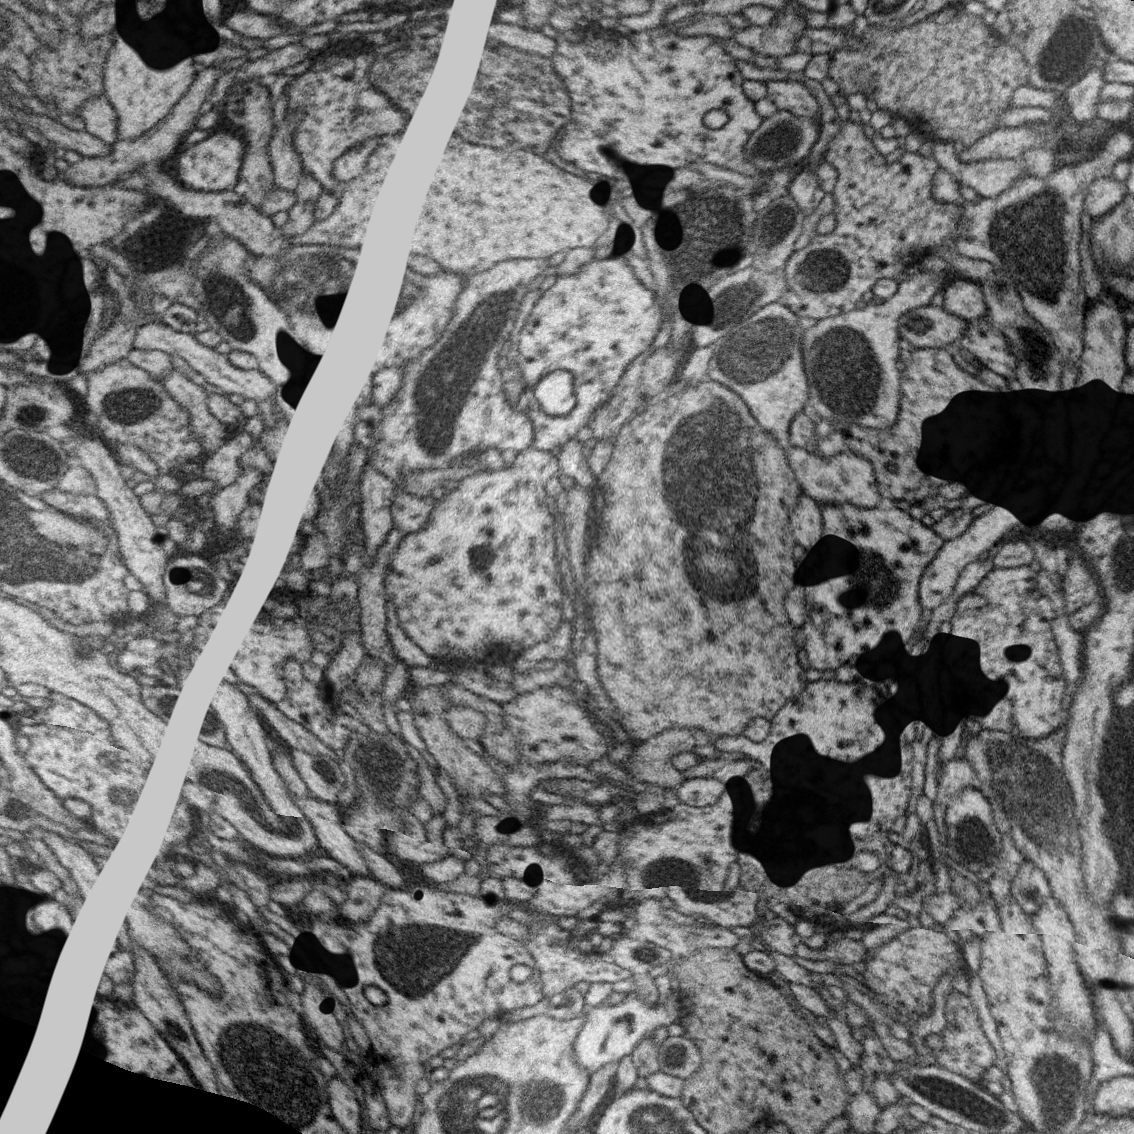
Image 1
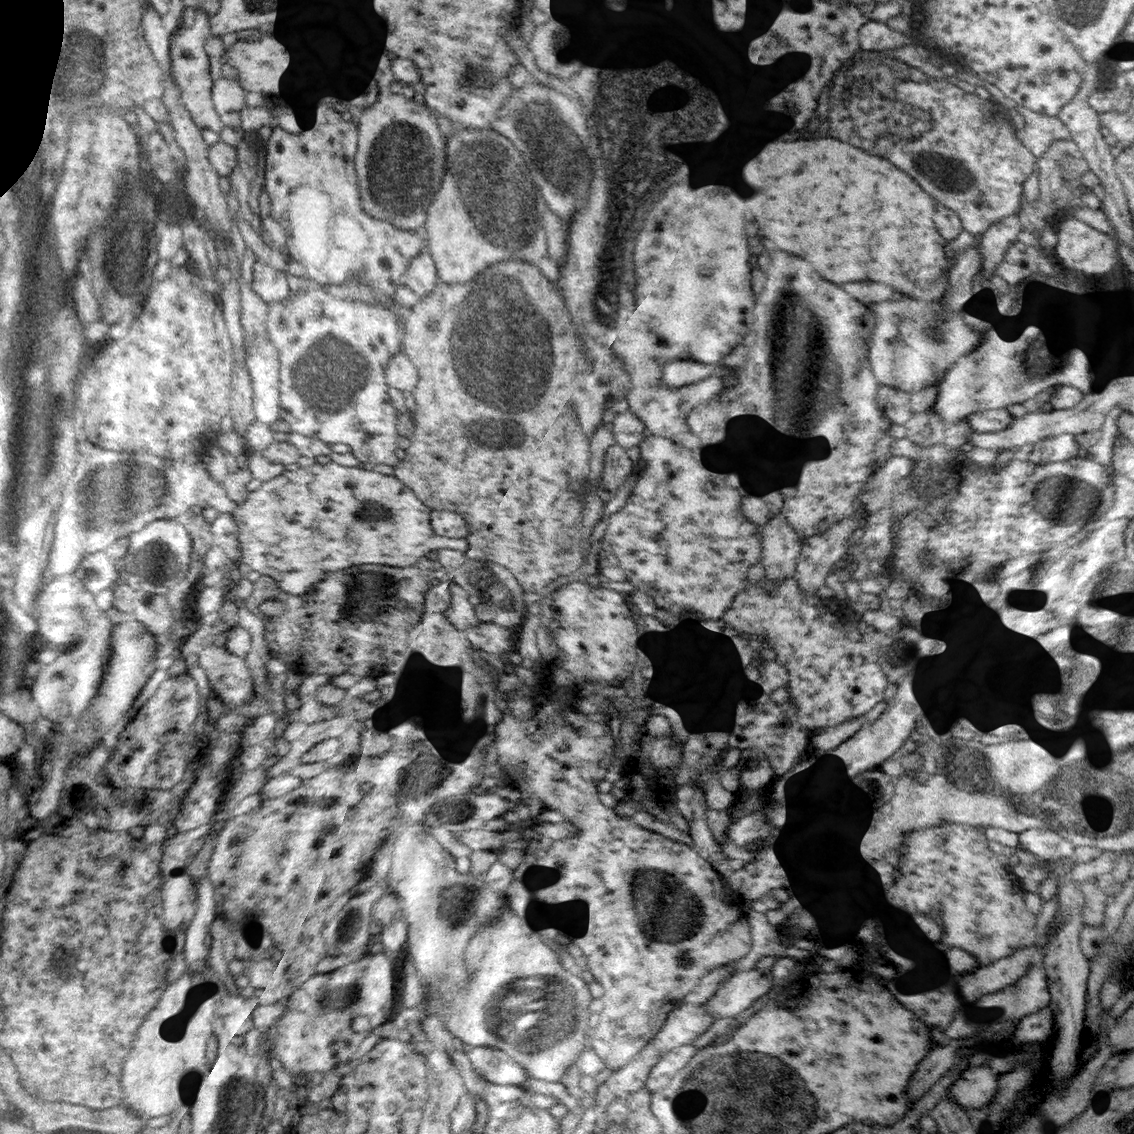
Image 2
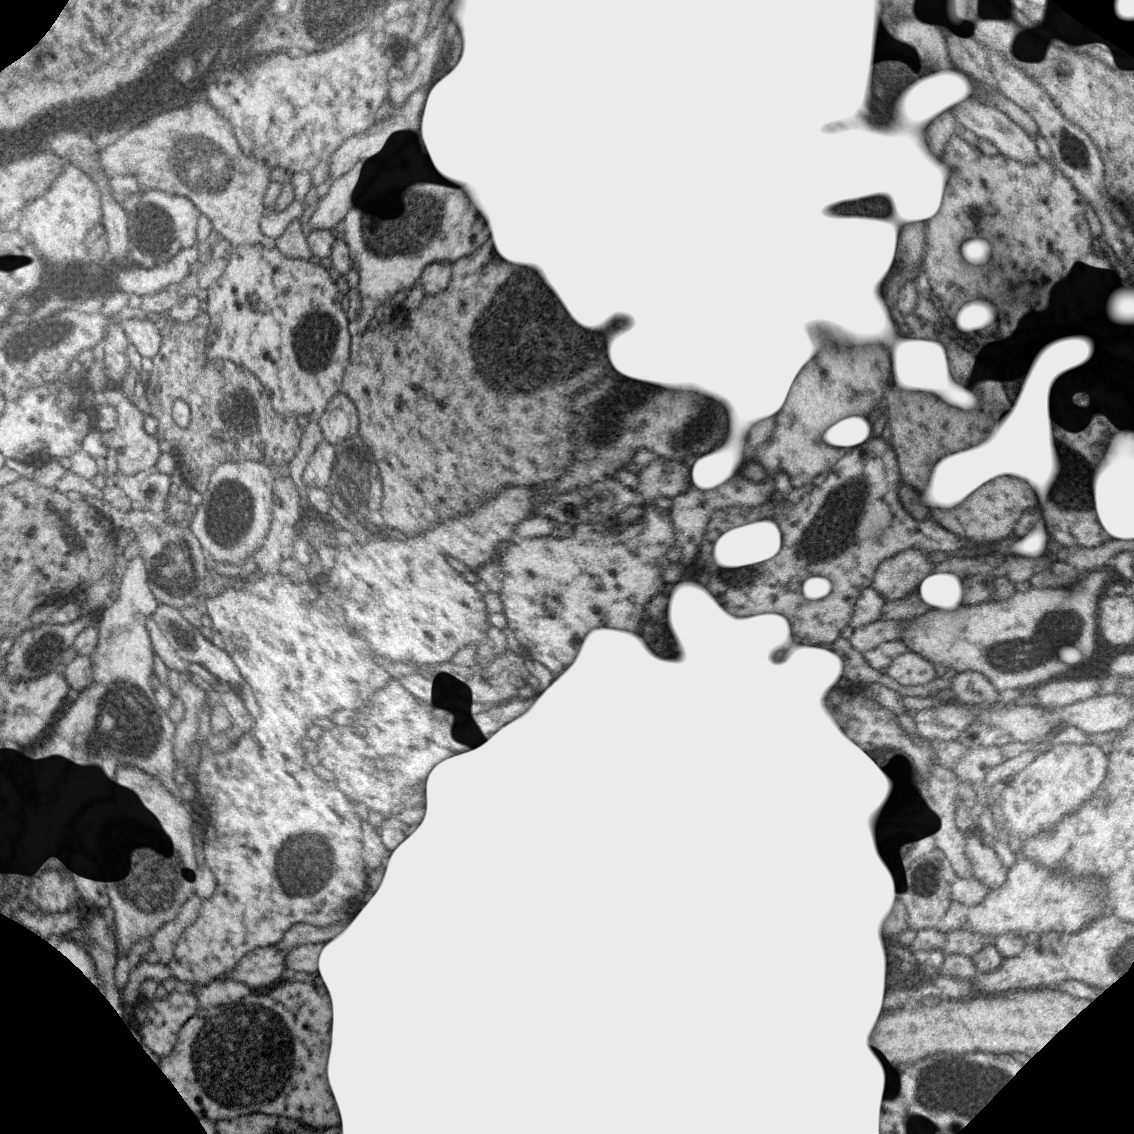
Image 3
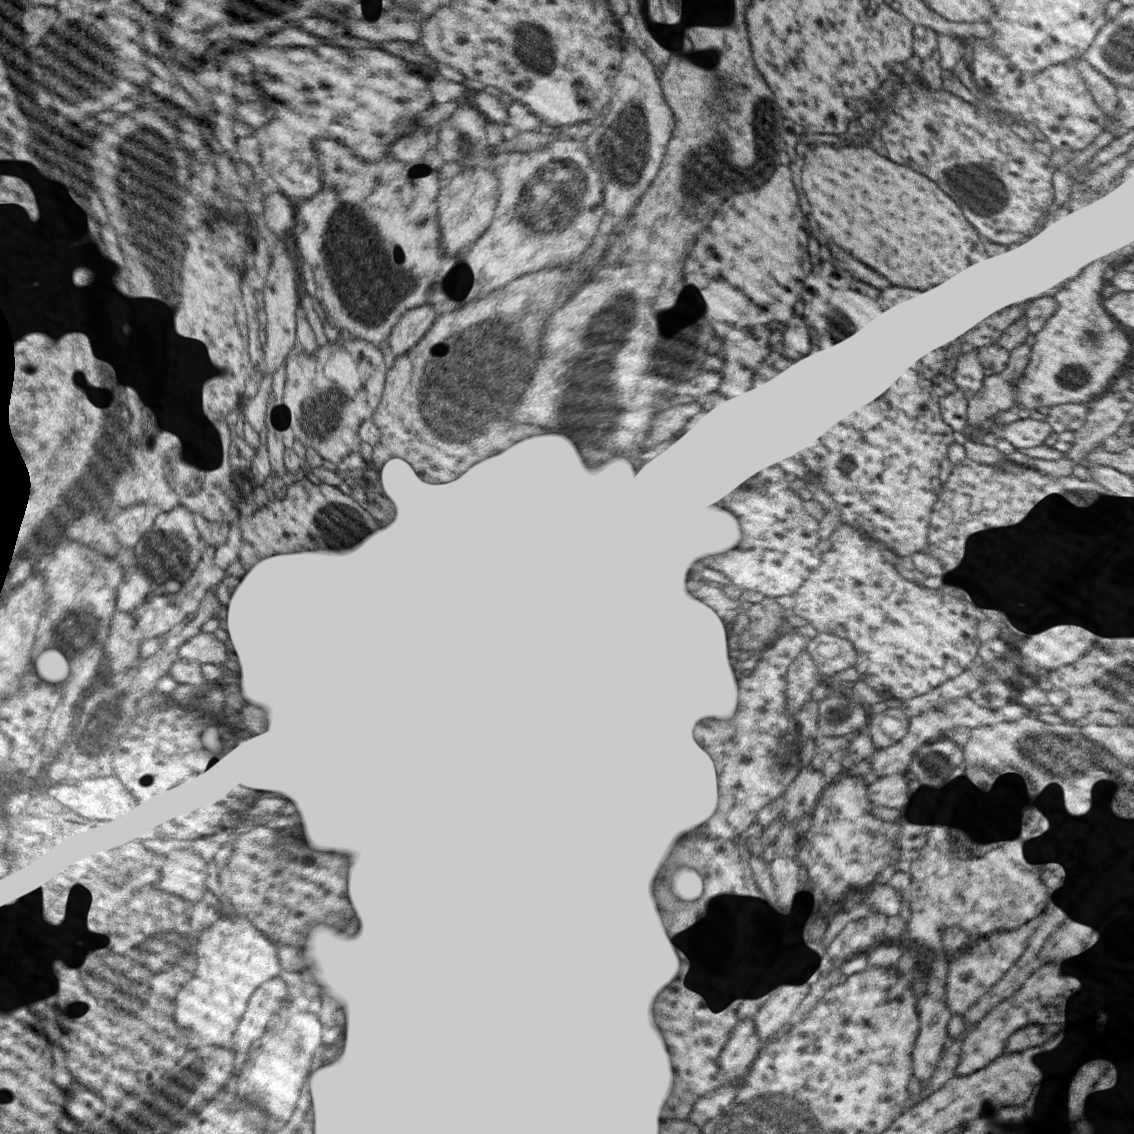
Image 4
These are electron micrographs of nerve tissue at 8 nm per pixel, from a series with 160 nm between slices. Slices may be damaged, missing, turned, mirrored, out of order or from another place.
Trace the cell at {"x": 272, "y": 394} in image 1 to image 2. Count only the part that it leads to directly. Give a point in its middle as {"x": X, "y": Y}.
{"x": 1129, "y": 391}

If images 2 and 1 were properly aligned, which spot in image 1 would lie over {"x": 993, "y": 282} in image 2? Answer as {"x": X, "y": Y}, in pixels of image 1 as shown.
{"x": 282, "y": 222}

